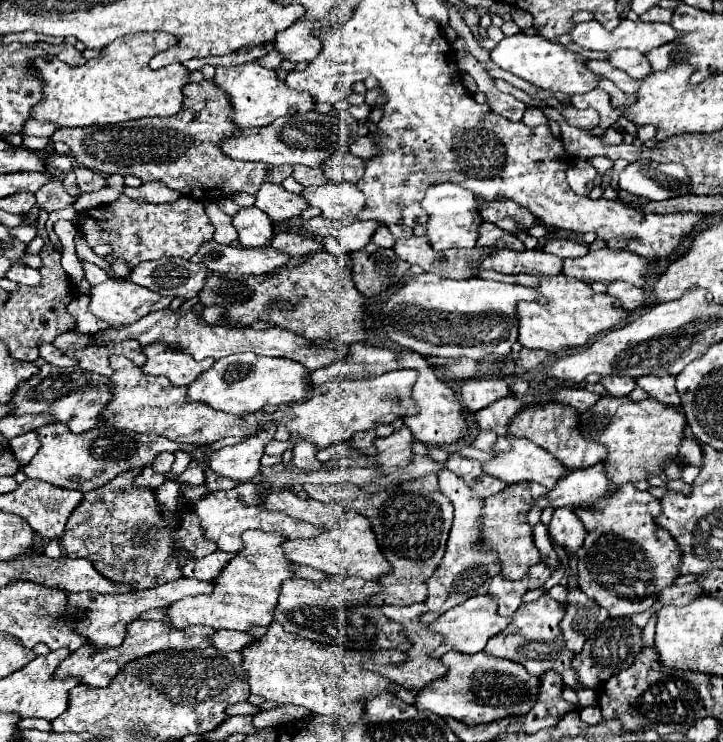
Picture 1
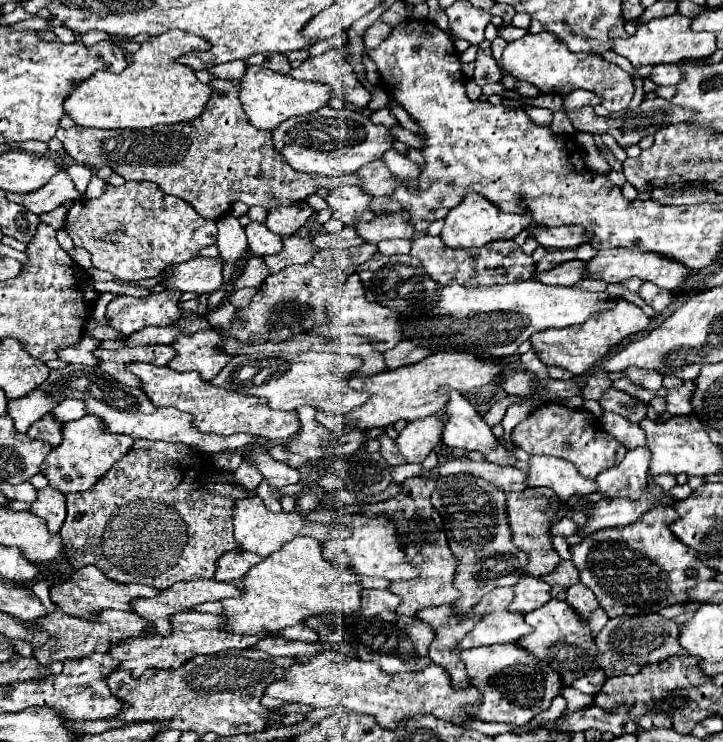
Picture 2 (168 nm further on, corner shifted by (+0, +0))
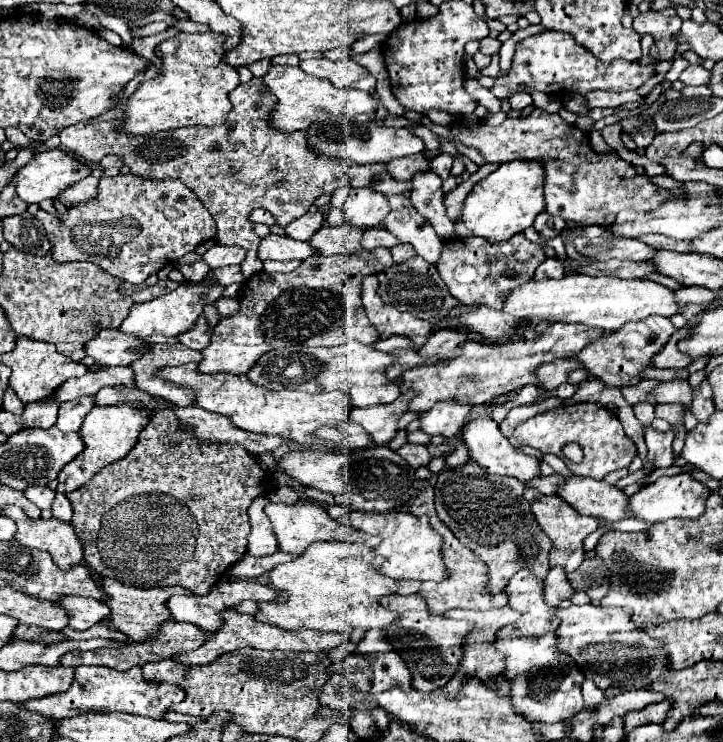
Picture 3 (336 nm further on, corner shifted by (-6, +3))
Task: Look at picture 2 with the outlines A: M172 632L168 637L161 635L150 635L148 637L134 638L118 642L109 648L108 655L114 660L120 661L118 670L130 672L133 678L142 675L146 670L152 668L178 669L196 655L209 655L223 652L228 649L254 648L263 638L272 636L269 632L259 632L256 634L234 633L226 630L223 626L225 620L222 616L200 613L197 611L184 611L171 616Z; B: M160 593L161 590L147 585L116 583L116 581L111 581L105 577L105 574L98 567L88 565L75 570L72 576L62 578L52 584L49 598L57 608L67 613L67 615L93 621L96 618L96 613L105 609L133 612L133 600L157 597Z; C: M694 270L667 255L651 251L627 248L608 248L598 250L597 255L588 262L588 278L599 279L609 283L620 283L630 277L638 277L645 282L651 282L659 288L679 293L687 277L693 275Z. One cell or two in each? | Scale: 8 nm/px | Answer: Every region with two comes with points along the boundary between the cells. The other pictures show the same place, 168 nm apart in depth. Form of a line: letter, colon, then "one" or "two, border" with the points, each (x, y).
A: one
B: one
C: one

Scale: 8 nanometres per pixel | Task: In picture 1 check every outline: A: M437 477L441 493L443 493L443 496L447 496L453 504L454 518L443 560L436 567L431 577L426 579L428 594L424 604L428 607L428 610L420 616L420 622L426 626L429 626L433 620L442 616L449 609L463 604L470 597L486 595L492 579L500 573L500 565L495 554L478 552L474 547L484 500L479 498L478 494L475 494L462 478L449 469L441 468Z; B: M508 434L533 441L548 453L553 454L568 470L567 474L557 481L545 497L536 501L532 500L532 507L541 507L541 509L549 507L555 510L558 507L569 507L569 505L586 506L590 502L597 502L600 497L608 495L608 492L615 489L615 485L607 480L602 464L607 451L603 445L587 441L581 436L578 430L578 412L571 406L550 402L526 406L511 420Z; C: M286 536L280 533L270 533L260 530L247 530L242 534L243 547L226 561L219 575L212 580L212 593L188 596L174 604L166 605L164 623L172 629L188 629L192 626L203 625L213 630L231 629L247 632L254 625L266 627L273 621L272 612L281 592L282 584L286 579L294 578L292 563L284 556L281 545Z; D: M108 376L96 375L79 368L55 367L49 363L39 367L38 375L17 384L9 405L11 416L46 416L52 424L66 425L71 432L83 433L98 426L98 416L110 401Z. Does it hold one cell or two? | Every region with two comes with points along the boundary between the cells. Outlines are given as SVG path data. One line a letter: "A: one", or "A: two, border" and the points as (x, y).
A: one
B: two, border (601, 462), (586, 467), (567, 469)
C: one
D: one

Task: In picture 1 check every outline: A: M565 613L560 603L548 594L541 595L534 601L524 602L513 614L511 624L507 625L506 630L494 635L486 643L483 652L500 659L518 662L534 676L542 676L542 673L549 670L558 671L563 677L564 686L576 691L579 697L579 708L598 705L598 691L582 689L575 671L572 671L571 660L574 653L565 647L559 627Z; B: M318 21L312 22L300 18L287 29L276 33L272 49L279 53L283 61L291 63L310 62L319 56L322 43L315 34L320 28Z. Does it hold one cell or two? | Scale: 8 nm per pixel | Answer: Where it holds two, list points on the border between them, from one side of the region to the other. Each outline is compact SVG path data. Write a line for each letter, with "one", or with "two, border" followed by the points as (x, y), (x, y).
A: one
B: one

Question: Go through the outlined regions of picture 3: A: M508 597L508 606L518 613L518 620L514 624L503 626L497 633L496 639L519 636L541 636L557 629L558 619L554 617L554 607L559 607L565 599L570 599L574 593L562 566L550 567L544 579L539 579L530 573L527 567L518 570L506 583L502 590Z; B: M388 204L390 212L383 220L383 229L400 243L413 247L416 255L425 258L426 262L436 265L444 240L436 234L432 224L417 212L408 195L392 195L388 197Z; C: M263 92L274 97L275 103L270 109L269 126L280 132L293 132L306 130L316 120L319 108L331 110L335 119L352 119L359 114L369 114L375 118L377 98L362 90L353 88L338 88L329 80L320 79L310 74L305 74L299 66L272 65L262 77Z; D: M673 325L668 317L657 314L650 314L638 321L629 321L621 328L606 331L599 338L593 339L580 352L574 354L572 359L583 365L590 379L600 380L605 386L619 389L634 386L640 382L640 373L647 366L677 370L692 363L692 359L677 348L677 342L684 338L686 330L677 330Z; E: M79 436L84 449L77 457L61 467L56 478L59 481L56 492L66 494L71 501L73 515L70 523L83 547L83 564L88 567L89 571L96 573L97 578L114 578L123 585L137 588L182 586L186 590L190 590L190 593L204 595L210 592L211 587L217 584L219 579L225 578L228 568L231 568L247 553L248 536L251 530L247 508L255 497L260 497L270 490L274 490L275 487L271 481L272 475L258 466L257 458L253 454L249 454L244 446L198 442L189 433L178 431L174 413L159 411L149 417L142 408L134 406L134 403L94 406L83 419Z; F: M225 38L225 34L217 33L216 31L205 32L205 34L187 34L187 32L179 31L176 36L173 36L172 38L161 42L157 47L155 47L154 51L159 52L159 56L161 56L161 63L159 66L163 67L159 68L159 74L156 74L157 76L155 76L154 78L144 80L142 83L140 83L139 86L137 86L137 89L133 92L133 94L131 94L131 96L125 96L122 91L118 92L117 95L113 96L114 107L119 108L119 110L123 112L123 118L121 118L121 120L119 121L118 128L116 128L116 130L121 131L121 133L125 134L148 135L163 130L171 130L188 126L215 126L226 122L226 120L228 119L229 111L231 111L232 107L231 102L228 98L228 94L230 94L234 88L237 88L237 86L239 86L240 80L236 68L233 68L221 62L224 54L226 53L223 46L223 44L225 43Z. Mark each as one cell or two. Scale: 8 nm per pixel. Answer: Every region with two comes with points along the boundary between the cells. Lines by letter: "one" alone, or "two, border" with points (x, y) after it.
A: two, border (542, 579), (541, 592), (543, 600), (553, 607)
B: one
C: one
D: two, border (676, 329), (652, 356), (652, 365)
E: two, border (150, 417), (138, 433), (132, 448), (122, 458), (108, 463), (85, 483), (66, 494)
F: one

